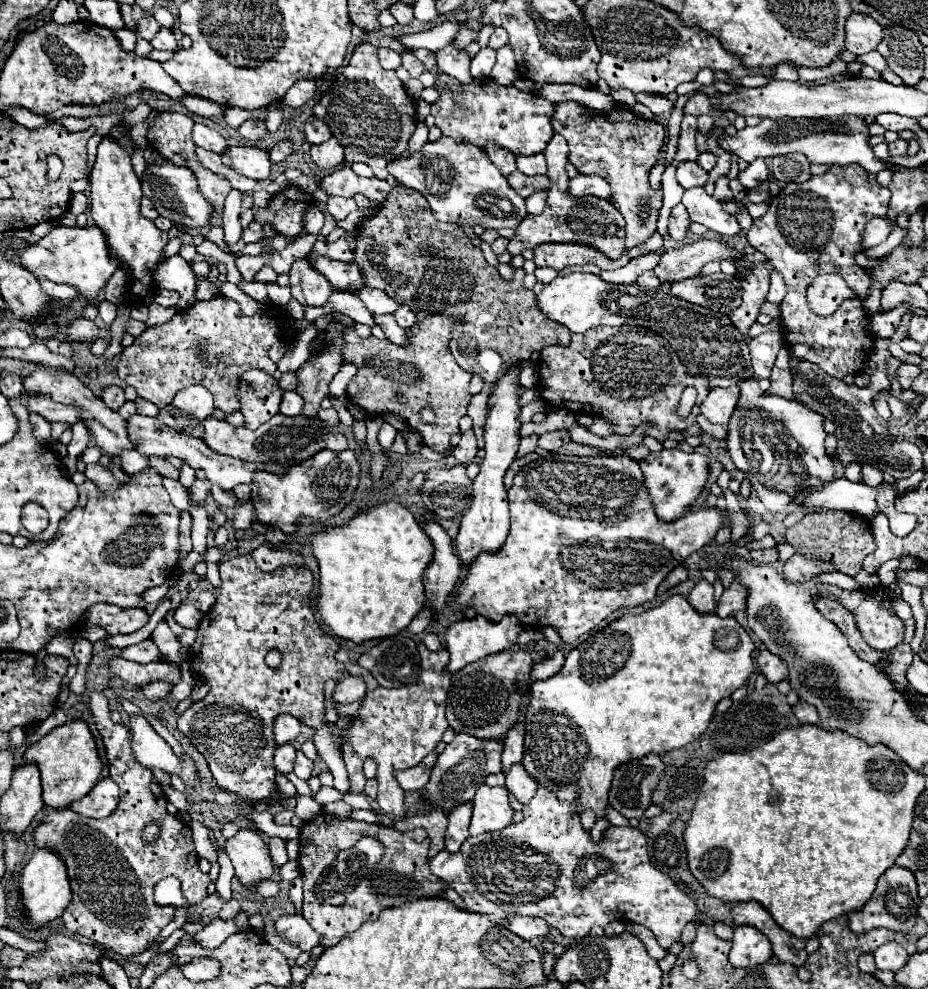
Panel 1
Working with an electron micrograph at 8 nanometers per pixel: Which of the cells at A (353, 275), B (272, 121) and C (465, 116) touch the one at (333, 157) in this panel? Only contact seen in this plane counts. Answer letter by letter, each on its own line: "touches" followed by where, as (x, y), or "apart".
A: apart
B: apart
C: apart

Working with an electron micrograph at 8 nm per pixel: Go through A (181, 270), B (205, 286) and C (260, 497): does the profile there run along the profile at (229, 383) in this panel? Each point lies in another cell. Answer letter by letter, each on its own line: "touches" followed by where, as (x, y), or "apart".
A: touches (187, 307)
B: touches (208, 299)
C: apart

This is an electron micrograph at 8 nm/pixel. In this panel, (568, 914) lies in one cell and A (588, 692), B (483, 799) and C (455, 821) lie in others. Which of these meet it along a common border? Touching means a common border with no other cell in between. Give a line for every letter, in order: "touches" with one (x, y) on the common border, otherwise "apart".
A: touches (559, 797)
B: touches (492, 831)
C: touches (458, 849)

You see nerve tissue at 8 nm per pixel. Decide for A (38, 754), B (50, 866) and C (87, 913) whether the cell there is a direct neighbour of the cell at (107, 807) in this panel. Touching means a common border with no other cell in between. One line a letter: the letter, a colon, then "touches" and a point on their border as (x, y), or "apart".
A: touches (86, 793)
B: apart
C: touches (105, 816)

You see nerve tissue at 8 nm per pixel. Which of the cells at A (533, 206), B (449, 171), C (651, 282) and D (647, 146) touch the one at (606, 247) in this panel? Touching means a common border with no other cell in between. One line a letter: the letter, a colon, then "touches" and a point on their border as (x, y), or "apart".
A: touches (544, 206)
B: touches (520, 221)
C: apart
D: touches (624, 221)

